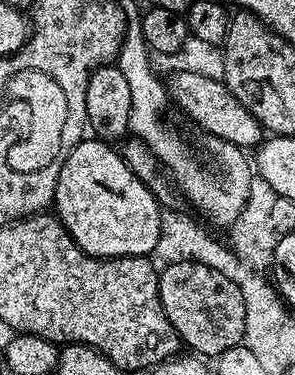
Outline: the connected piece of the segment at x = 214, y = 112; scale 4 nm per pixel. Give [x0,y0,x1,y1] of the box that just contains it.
[167,71,262,149]

